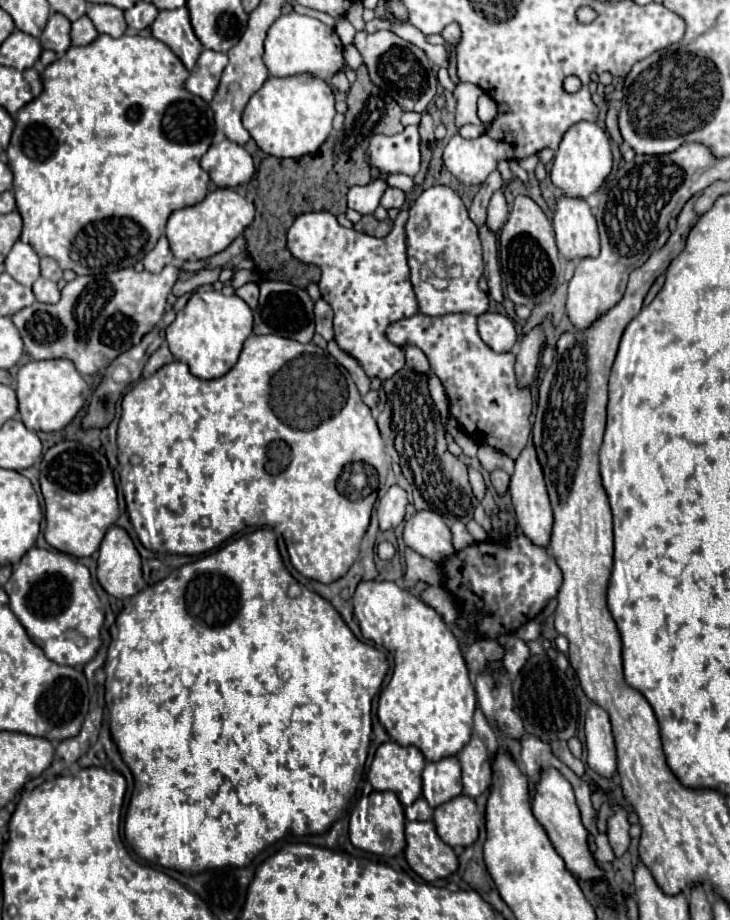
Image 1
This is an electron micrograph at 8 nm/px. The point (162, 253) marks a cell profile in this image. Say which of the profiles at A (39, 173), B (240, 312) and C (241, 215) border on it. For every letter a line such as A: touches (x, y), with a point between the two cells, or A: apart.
A: touches (151, 249)
B: apart
C: touches (170, 248)

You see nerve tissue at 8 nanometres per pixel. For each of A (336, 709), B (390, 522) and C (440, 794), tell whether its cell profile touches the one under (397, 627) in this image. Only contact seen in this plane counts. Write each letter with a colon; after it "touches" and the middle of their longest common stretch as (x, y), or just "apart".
A: touches (370, 642)
B: apart
C: touches (441, 758)

